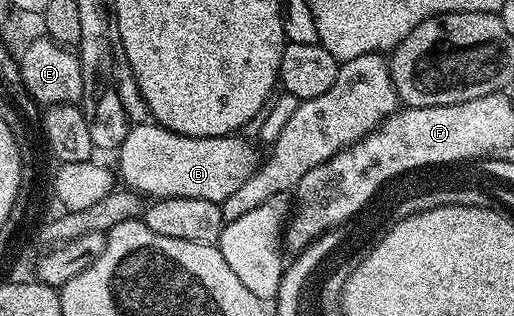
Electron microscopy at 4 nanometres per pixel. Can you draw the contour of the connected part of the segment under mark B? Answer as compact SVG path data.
M155 122L135 124L126 134L126 138L120 143L118 155L120 155L120 170L118 176L123 187L139 192L141 197L155 198L206 198L206 202L223 204L250 174L254 174L262 163L261 153L256 153L256 148L248 140L243 140L243 135L211 136L210 138L194 138L183 136L177 132L171 132Z

